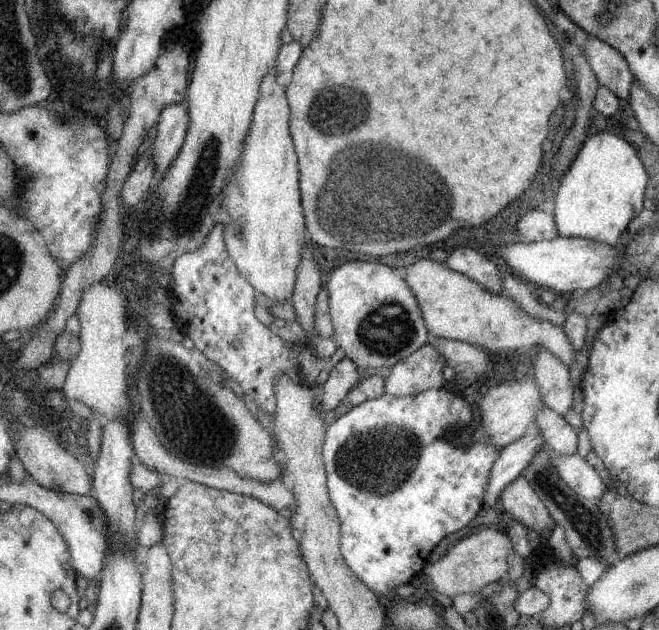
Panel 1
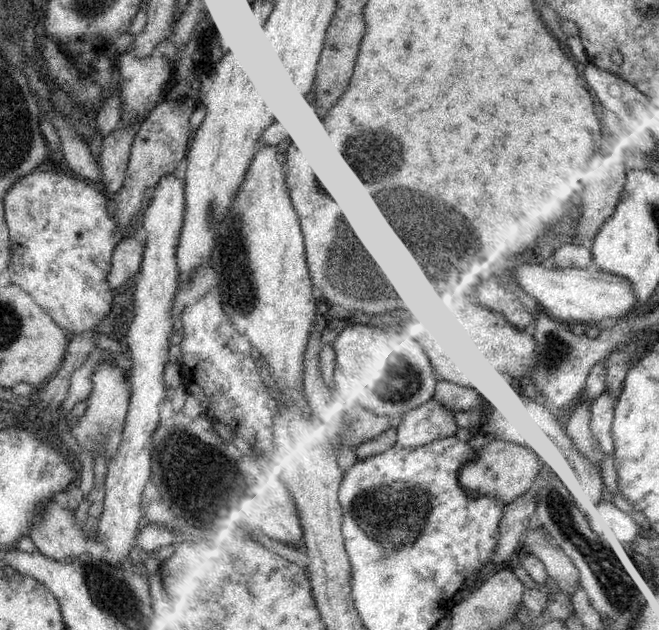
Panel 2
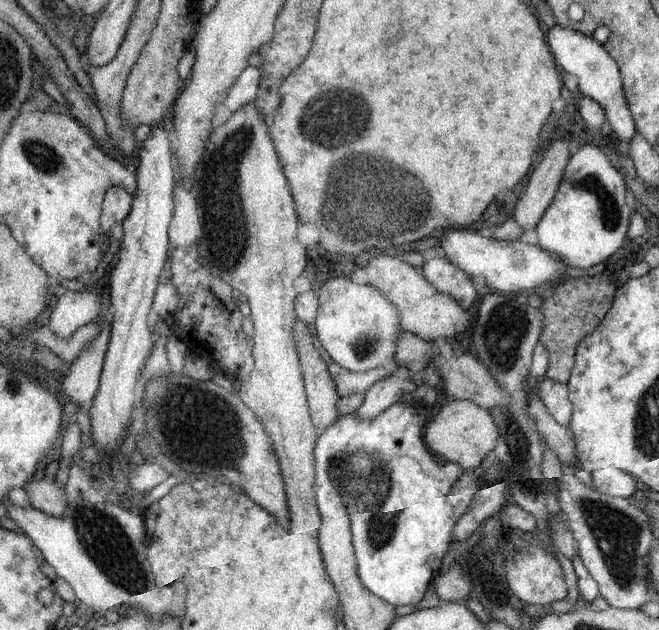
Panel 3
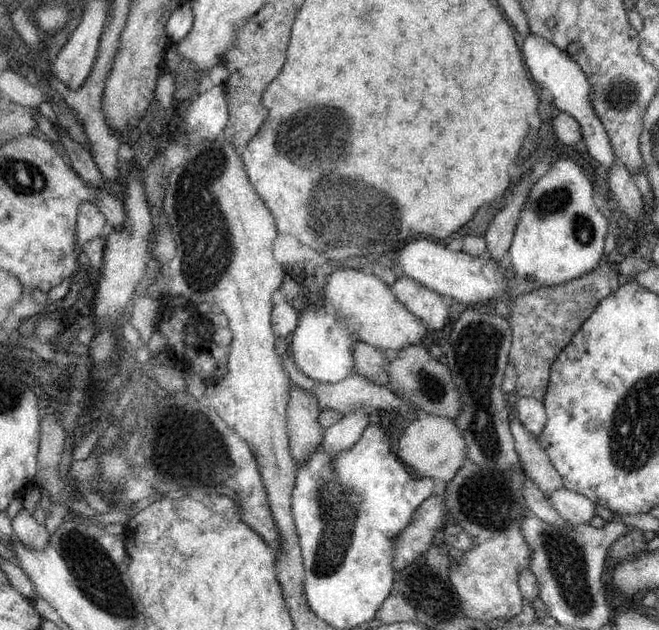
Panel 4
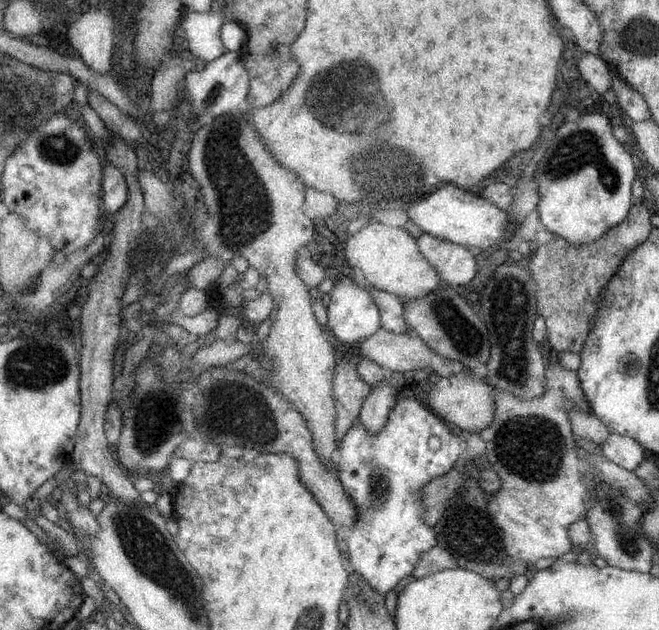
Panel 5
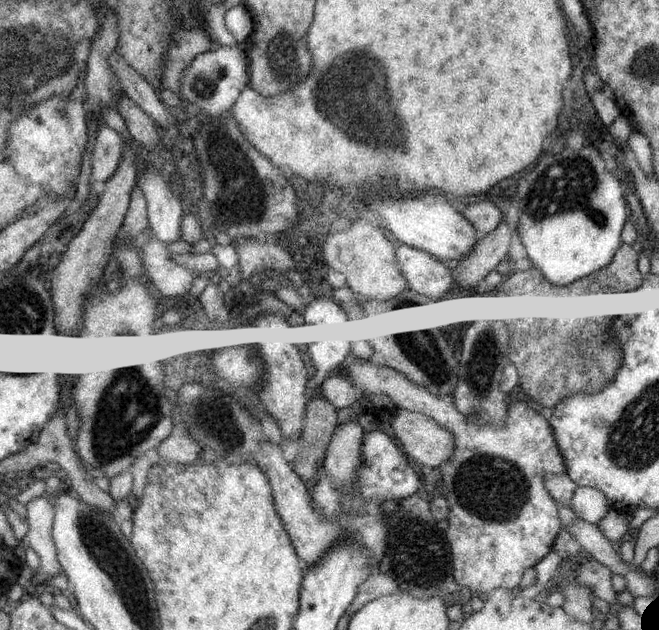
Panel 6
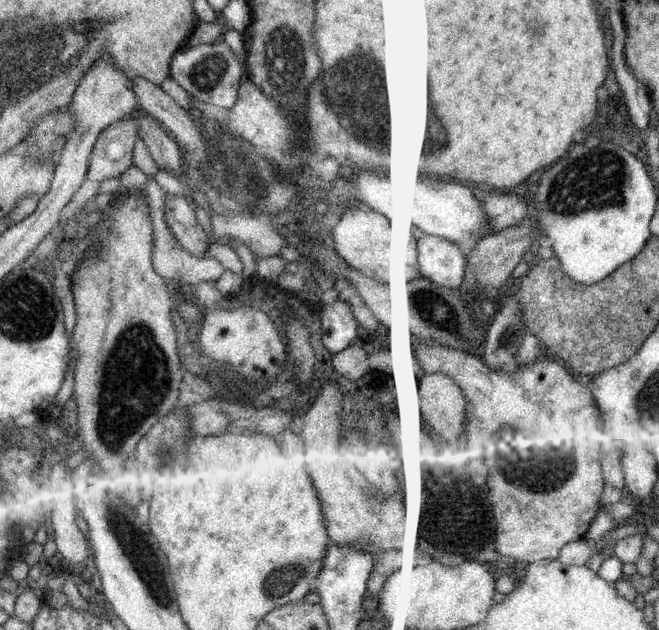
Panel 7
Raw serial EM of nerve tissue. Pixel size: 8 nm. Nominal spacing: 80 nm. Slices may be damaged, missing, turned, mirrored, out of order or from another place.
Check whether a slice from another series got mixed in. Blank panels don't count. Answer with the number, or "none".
none

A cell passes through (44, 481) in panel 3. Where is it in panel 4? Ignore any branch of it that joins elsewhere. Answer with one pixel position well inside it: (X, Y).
(26, 525)

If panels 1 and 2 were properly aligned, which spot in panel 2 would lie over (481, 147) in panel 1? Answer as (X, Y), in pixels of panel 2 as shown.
(511, 191)

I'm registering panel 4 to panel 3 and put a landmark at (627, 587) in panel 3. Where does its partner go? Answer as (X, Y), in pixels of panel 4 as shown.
(577, 608)

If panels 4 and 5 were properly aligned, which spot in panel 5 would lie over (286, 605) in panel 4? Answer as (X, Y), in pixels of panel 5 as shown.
(333, 562)

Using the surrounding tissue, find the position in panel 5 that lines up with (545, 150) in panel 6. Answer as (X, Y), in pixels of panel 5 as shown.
(549, 128)

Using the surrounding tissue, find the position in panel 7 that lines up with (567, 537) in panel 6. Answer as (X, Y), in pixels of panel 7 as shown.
(613, 508)

